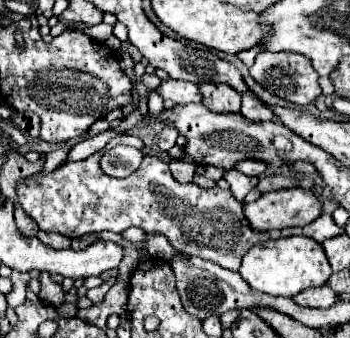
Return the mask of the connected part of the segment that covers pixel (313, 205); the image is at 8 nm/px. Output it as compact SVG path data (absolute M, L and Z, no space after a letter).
M288 188L262 194L256 202L244 204L246 220L252 230L284 230L306 226L320 216L322 204L314 192L302 188Z

